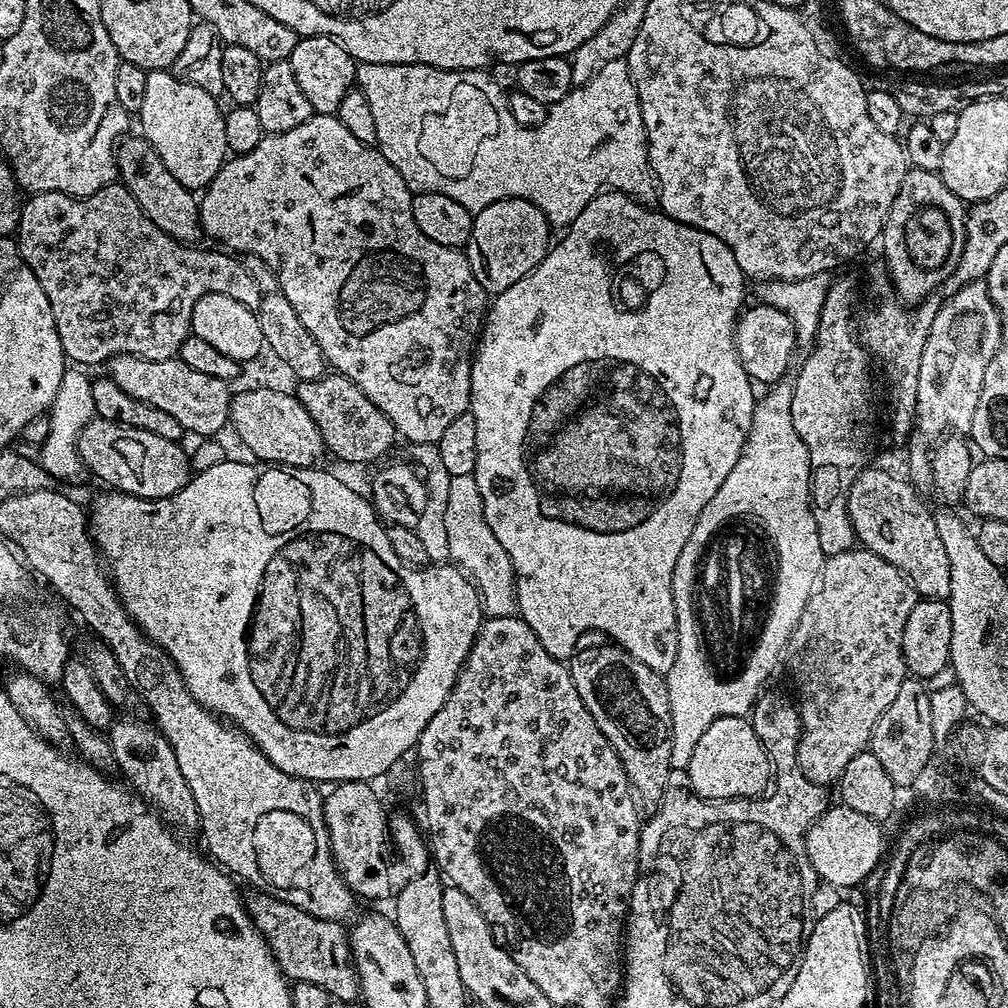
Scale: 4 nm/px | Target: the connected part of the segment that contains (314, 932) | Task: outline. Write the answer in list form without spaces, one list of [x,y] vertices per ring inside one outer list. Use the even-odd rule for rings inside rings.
[[[259,890],[251,893],[252,897],[247,897],[246,911],[252,920],[252,925],[260,931],[260,937],[268,943],[268,949],[272,952],[272,957],[278,962],[278,966],[283,970],[285,977],[289,981],[314,982],[314,986],[322,986],[328,991],[329,997],[340,1000],[361,999],[360,979],[356,973],[356,965],[352,963],[352,948],[348,945],[348,932],[343,923],[335,920],[323,920],[290,902],[282,902],[277,896],[270,896],[266,892]]]

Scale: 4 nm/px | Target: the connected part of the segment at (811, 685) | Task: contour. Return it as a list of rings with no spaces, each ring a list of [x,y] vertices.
[[[853,546],[848,552],[827,557],[824,565],[820,567],[817,586],[806,602],[806,610],[802,610],[802,618],[798,618],[798,626],[794,626],[794,630],[790,634],[782,657],[783,667],[788,667],[788,676],[792,679],[793,686],[796,687],[797,697],[795,696],[795,699],[798,701],[800,709],[800,741],[796,757],[800,763],[802,774],[806,778],[810,778],[810,782],[825,786],[835,785],[839,781],[842,770],[846,770],[846,766],[850,763],[850,758],[854,758],[871,745],[874,726],[878,726],[878,718],[882,718],[882,714],[886,714],[886,706],[890,706],[890,702],[894,702],[895,696],[898,695],[898,686],[902,686],[902,682],[906,678],[906,669],[902,658],[902,630],[906,630],[906,618],[910,618],[910,610],[914,610],[917,599],[916,589],[912,587],[912,583],[893,564],[878,558],[878,554],[869,552],[860,546]]]

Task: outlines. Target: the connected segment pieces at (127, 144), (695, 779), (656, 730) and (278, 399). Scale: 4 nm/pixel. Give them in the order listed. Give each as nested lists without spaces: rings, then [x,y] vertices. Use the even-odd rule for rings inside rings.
[[[135,135],[125,137],[117,145],[116,167],[121,183],[130,190],[143,212],[160,230],[186,246],[199,245],[201,238],[204,238],[204,231],[195,193],[174,178],[148,140]]]
[[[723,716],[698,738],[686,771],[692,791],[704,800],[739,800],[759,797],[769,787],[774,764],[768,759],[768,751],[762,746],[751,719]]]
[[[604,642],[601,648],[583,648],[570,660],[574,686],[582,702],[586,702],[586,710],[590,710],[594,722],[598,722],[598,730],[602,730],[610,746],[614,746],[633,793],[643,803],[645,800],[649,806],[655,806],[664,797],[664,787],[672,768],[672,723],[667,679],[650,670],[646,662],[638,662],[638,658],[611,642]]]
[[[252,386],[249,392],[236,392],[228,405],[228,424],[236,436],[253,452],[255,459],[273,466],[314,468],[326,456],[324,439],[314,426],[310,414],[291,391],[279,392],[276,388]]]

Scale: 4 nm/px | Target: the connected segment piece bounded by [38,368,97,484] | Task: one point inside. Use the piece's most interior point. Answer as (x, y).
(73, 408)

